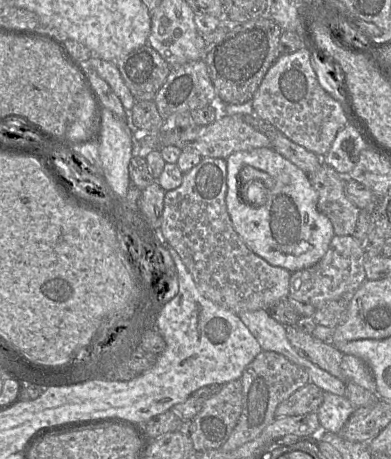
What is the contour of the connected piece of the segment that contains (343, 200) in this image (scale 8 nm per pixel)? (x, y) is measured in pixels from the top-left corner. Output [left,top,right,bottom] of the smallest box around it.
[306,163,360,236]

